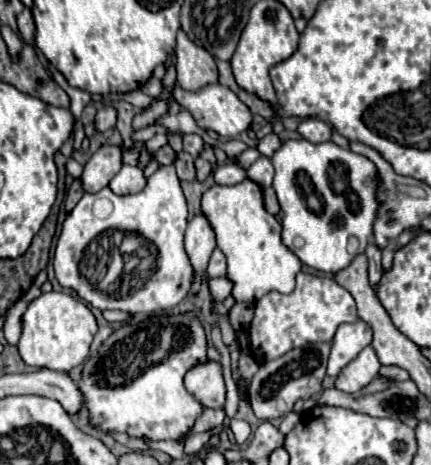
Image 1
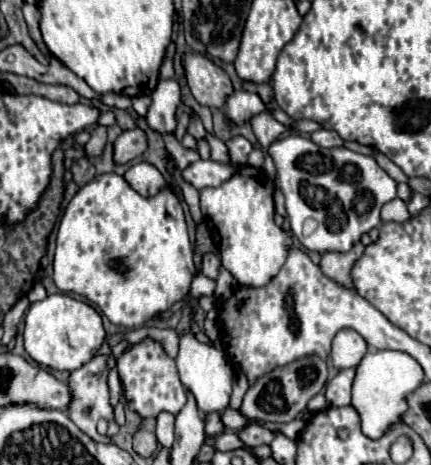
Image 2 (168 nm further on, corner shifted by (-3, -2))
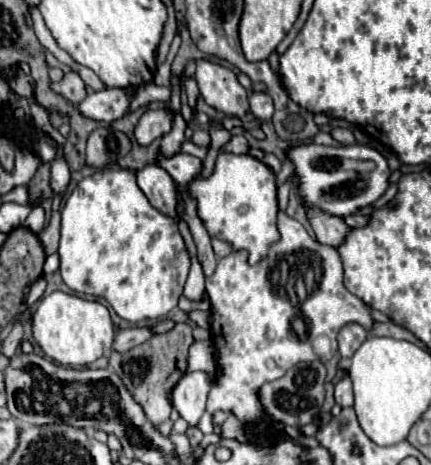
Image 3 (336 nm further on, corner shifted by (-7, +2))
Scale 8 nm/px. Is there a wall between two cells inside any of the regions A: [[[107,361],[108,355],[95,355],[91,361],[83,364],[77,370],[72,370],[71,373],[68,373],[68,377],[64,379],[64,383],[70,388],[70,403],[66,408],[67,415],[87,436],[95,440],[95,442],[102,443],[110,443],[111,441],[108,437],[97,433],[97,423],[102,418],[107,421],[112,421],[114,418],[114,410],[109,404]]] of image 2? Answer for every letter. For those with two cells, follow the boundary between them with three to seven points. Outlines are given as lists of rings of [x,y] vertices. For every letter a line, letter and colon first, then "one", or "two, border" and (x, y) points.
A: one

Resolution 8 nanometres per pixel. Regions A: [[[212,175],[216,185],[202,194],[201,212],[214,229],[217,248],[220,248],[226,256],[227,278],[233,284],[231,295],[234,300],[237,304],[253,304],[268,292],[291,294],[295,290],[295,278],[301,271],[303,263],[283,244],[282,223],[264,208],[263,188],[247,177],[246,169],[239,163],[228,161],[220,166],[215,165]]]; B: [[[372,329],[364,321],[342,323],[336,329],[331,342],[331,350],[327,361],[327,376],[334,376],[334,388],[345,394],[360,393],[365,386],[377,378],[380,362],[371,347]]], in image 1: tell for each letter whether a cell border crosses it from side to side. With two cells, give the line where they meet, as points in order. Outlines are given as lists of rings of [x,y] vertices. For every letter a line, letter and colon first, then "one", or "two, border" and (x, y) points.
A: two, border (247, 177), (232, 185), (216, 185)
B: two, border (370, 346), (364, 347), (334, 376)

